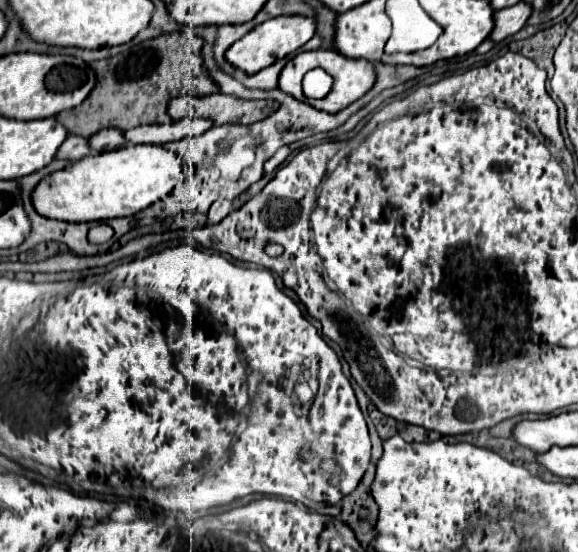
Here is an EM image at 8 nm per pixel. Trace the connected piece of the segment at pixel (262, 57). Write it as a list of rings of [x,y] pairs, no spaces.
[[[278,16],[272,20],[266,20],[264,24],[258,24],[256,28],[252,28],[252,32],[244,34],[236,44],[232,44],[228,48],[228,54],[224,54],[224,58],[238,70],[246,72],[246,74],[256,74],[258,70],[274,64],[276,60],[296,52],[302,44],[306,44],[316,32],[316,22],[312,18],[304,18],[304,16]]]

